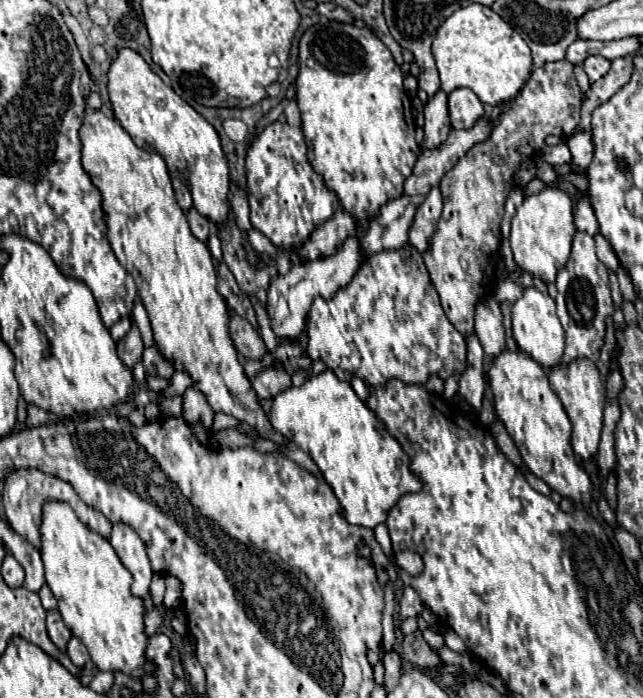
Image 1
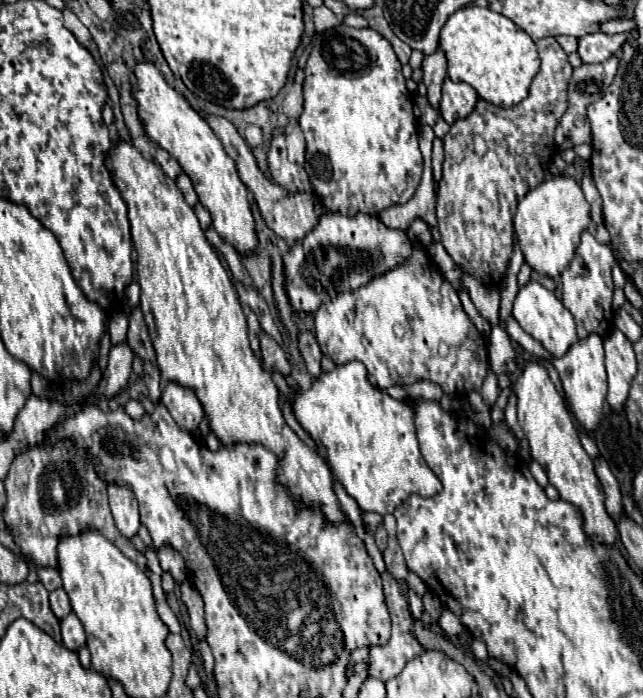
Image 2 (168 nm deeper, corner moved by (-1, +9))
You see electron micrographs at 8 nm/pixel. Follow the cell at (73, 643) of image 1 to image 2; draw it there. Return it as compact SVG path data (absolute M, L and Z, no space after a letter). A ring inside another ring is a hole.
M74 613L64 617L60 621L60 627L62 627L62 641L70 651L78 651L78 649L82 649L86 645L84 629L82 629L82 625L80 625L80 621L78 621L78 617Z

